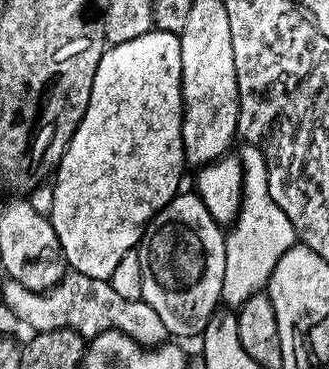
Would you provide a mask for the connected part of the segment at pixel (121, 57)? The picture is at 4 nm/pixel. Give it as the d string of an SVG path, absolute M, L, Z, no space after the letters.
M153 28L126 44L108 46L98 72L94 72L94 88L90 88L90 104L82 120L72 130L72 139L56 167L52 187L52 227L64 253L65 263L75 273L103 282L111 279L114 268L126 252L140 245L148 221L175 194L181 193L180 177L186 170L183 154L182 61L179 34Z

